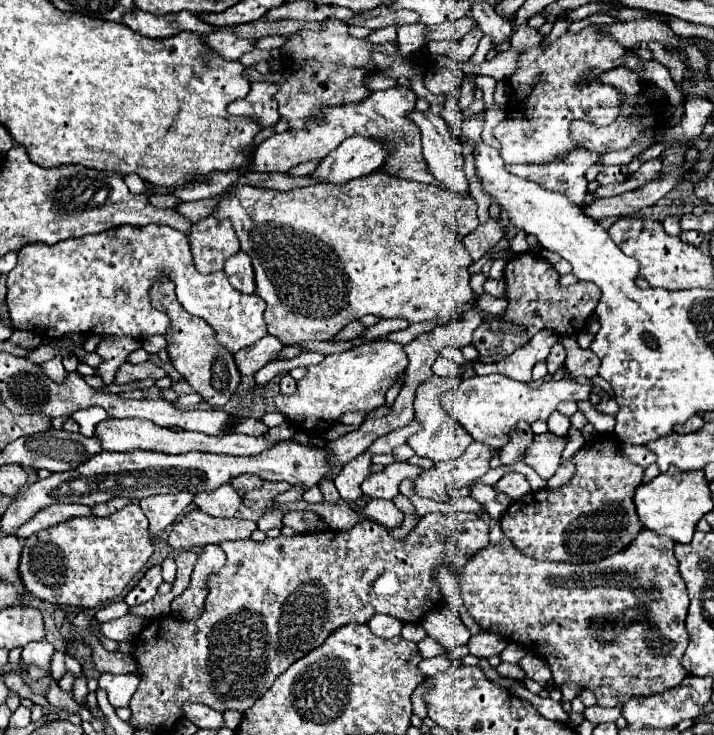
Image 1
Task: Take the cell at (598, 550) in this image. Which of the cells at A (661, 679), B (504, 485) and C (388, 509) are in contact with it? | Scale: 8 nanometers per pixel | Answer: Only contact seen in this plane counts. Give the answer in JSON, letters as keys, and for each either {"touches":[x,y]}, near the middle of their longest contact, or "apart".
{"A":{"touches":[567,561]},"B":{"touches":[522,496]},"C":"apart"}

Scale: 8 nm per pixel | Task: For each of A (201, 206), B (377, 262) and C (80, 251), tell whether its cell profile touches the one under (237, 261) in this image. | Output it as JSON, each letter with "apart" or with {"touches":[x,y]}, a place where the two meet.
{"A":"apart","B":{"touches":[252,267]},"C":{"touches":[235,287]}}

